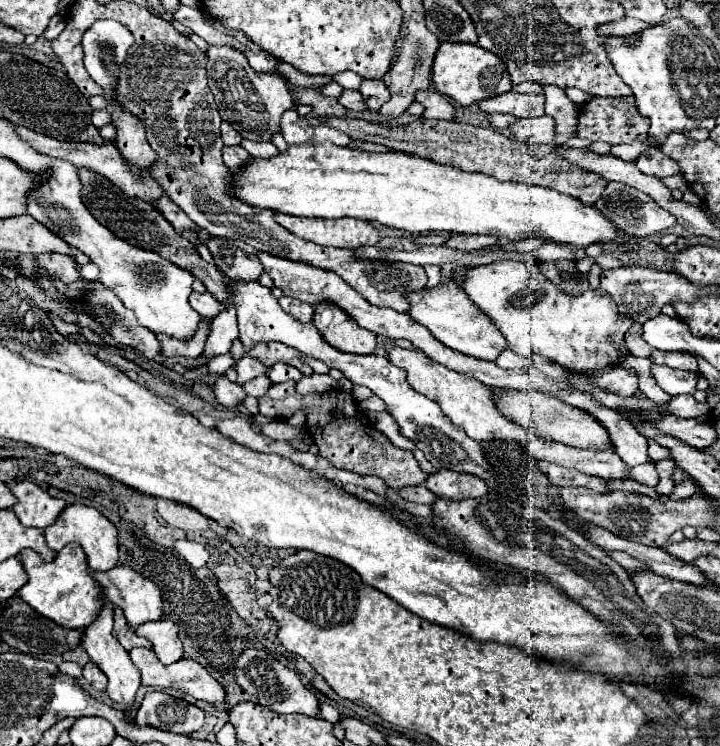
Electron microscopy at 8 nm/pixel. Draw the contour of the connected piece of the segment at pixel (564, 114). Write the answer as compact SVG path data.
M545 87L547 97L547 115L555 119L557 123L557 143L565 143L575 137L575 123L577 123L577 111L575 103L567 99L565 91L559 87Z

